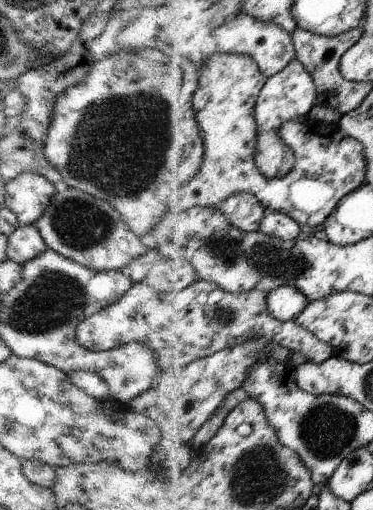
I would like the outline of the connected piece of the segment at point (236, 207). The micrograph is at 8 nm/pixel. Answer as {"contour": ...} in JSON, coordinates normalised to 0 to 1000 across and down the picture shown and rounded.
{"contour":[[[630,380],[598,396],[590,412],[654,453],[700,453],[724,412],[681,380]]]}

